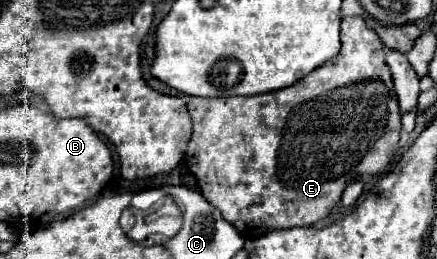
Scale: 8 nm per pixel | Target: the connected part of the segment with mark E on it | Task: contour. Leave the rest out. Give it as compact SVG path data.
M361 16L341 20L341 52L321 64L301 82L259 96L189 98L193 136L185 162L199 182L201 194L221 210L243 238L255 238L271 228L311 226L323 220L341 200L347 184L363 176L385 172L395 154L401 132L401 112L393 90L391 72L385 64L381 38Z

